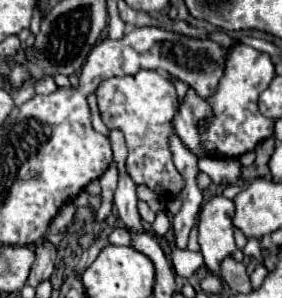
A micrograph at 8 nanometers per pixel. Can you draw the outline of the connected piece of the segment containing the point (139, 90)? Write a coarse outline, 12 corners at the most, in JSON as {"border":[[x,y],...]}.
{"border":[[158,71],[96,89],[108,129],[124,133],[126,171],[160,199],[184,189],[168,149],[178,107]]}

